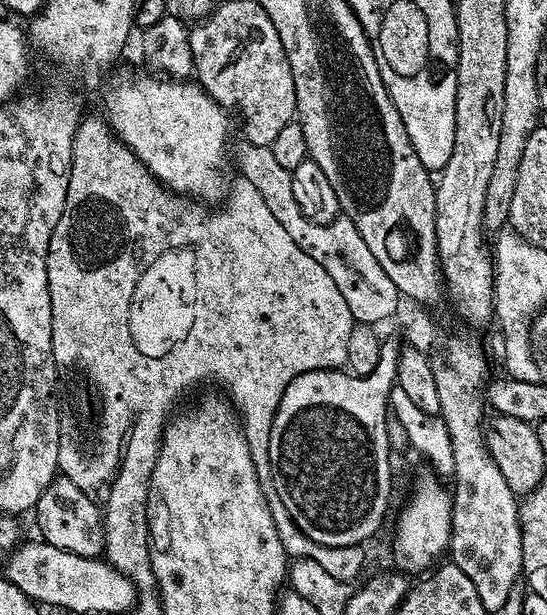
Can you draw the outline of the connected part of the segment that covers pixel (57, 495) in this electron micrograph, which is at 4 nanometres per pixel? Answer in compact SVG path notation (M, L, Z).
M58 476L47 484L35 507L40 537L55 548L75 552L75 556L98 557L105 549L105 519L103 511L88 490L79 488L70 478Z

